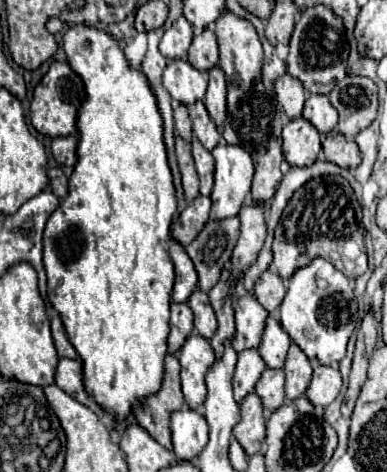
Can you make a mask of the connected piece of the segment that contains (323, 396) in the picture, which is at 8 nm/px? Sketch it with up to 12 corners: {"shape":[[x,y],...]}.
{"shape":[[318,365],[306,389],[316,407],[328,407],[340,393],[336,367]]}

